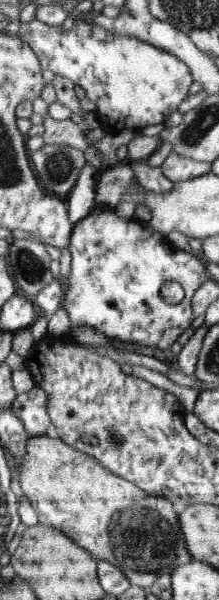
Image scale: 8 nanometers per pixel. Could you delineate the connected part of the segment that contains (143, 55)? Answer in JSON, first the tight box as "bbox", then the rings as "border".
{"bbox":[16,17,193,136],"border":[[[37,17],[33,21],[23,23],[20,21],[16,30],[20,39],[27,43],[35,53],[42,69],[52,71],[56,76],[66,77],[85,90],[86,97],[95,103],[96,111],[93,120],[101,123],[107,136],[117,135],[125,129],[141,131],[149,125],[164,123],[189,95],[189,87],[193,85],[193,74],[185,62],[180,61],[175,55],[158,49],[136,38],[116,35],[101,25],[89,26],[77,22],[70,29],[51,27]]]}

